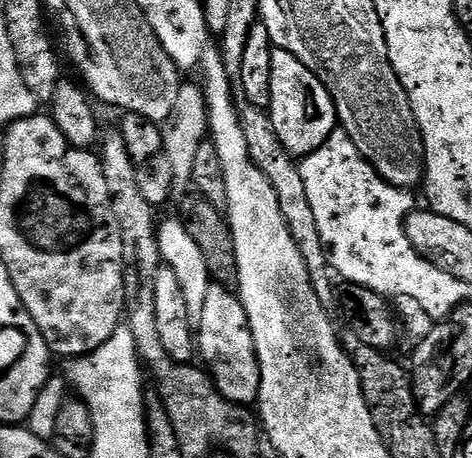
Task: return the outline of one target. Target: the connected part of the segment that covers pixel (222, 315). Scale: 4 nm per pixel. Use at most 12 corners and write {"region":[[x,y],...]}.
{"region":[[211,282],[196,347],[214,386],[257,400],[258,368],[246,310]]}

